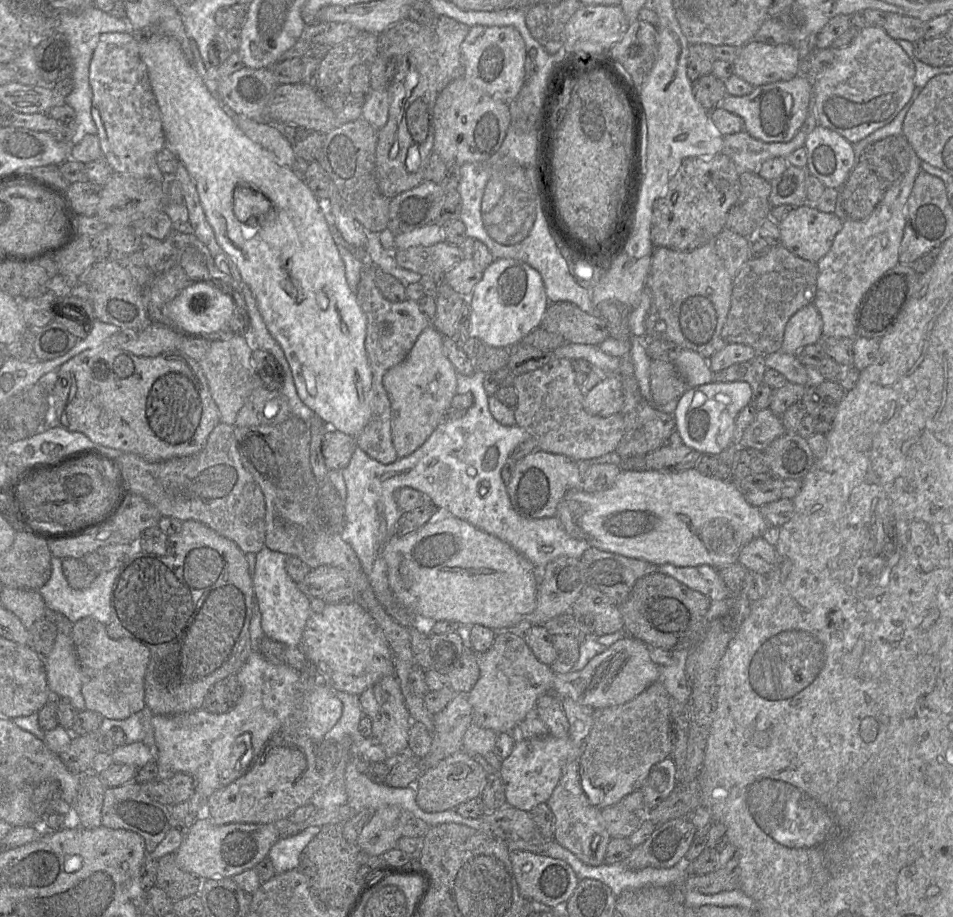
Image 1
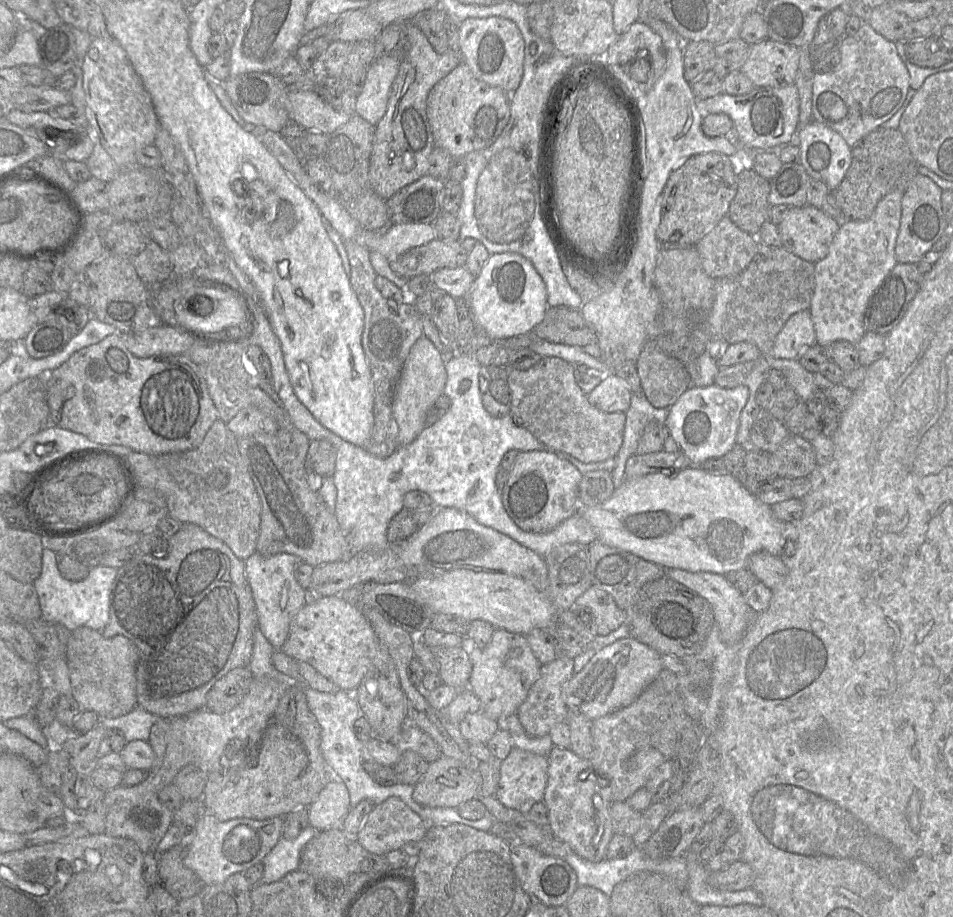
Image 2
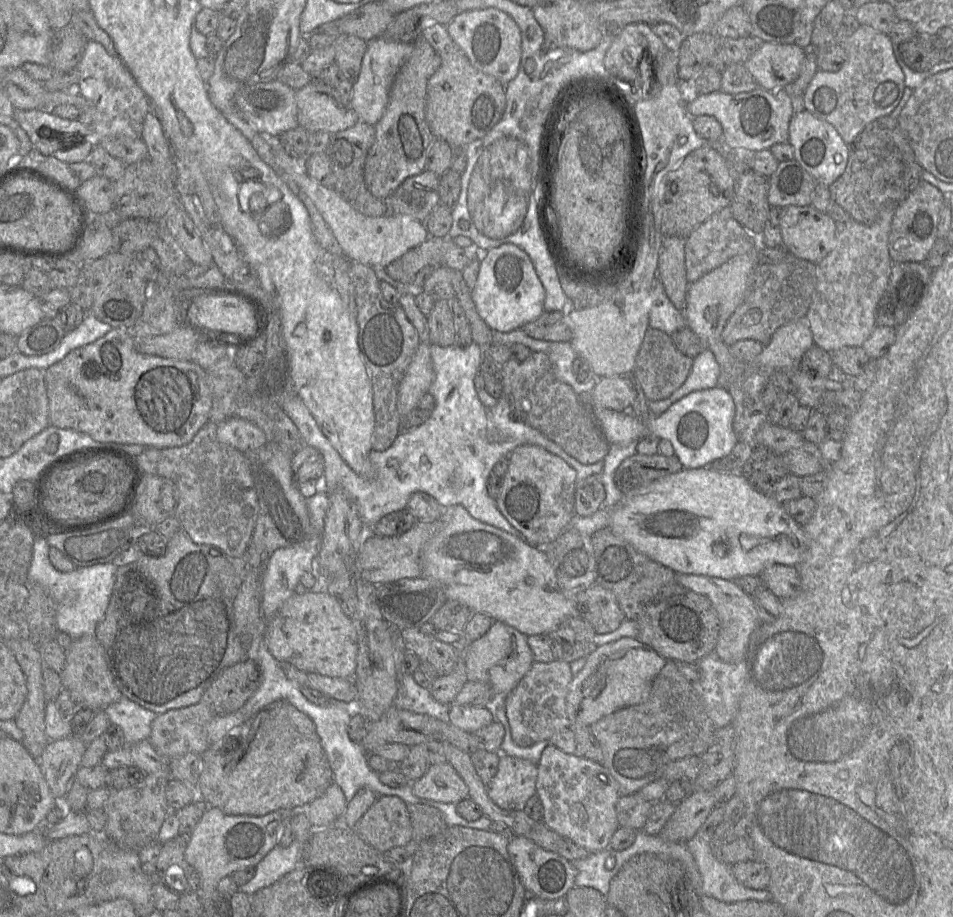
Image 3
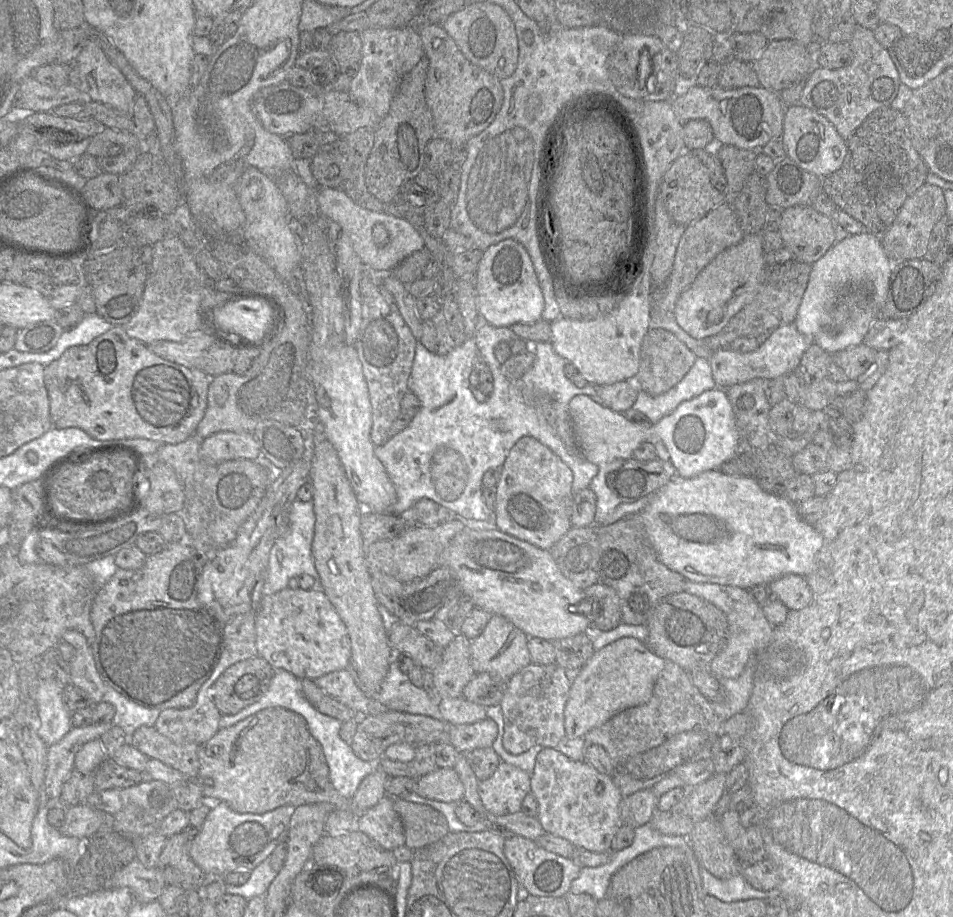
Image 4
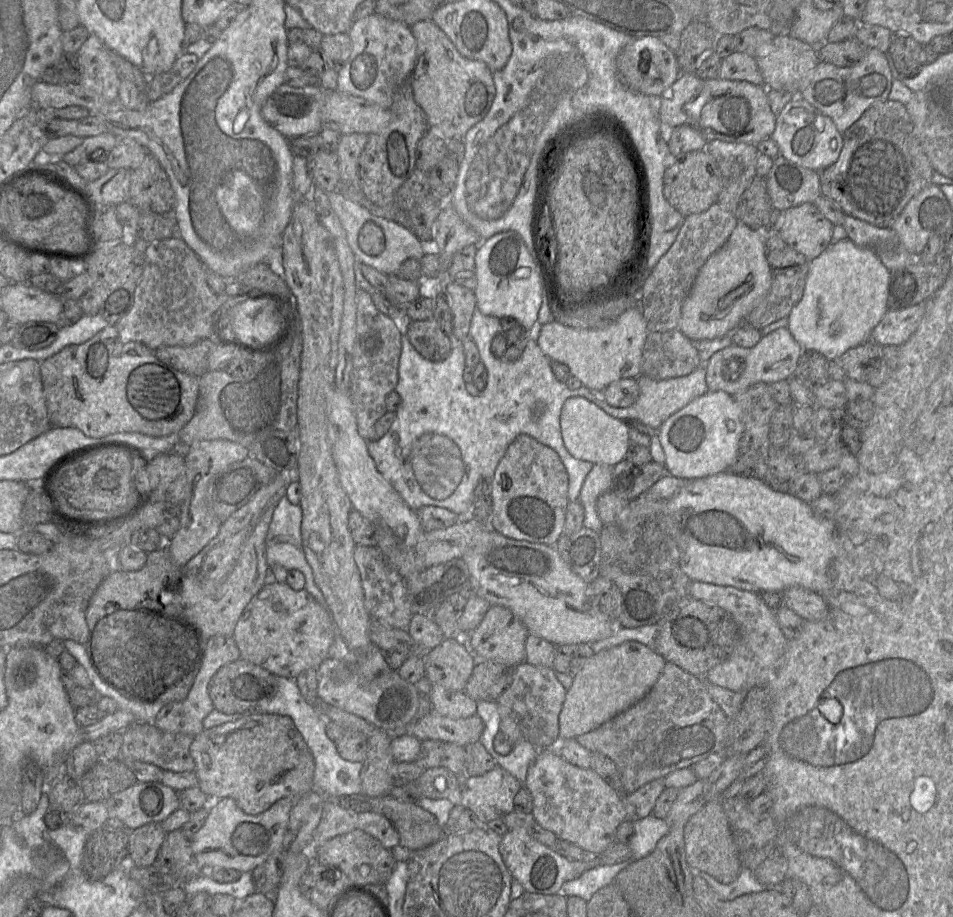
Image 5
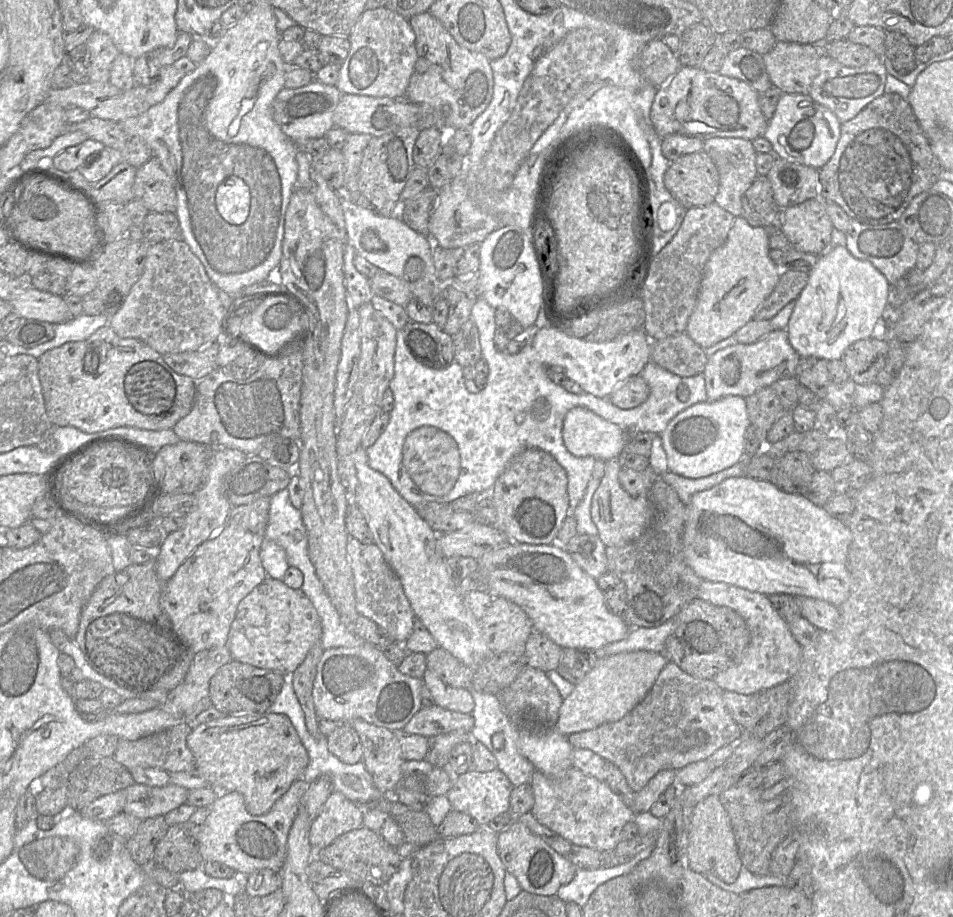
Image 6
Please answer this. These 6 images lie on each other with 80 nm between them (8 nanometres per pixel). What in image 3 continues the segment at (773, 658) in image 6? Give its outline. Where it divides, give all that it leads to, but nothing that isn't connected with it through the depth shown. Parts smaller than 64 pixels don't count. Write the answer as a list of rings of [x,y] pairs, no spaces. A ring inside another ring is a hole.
[[[675,573],[675,579],[677,584],[709,599],[715,608],[721,625],[715,648],[719,658],[726,663],[745,660],[750,638],[761,623],[752,597],[732,581],[718,577]]]

